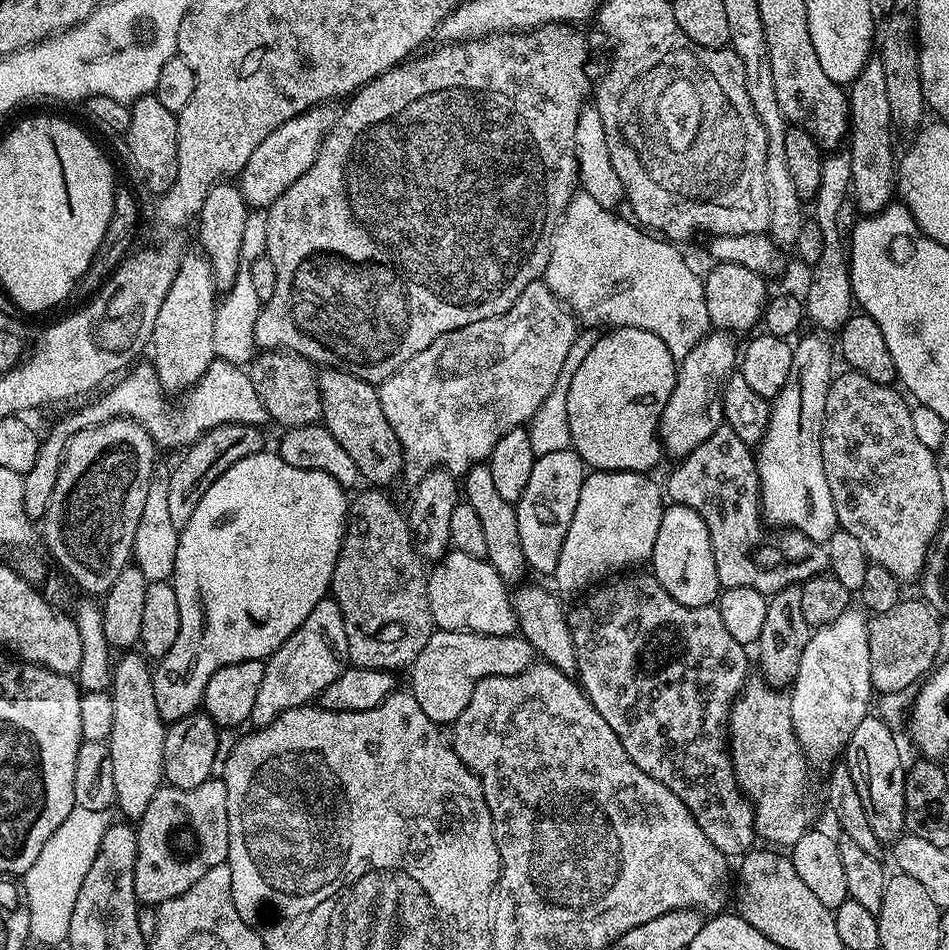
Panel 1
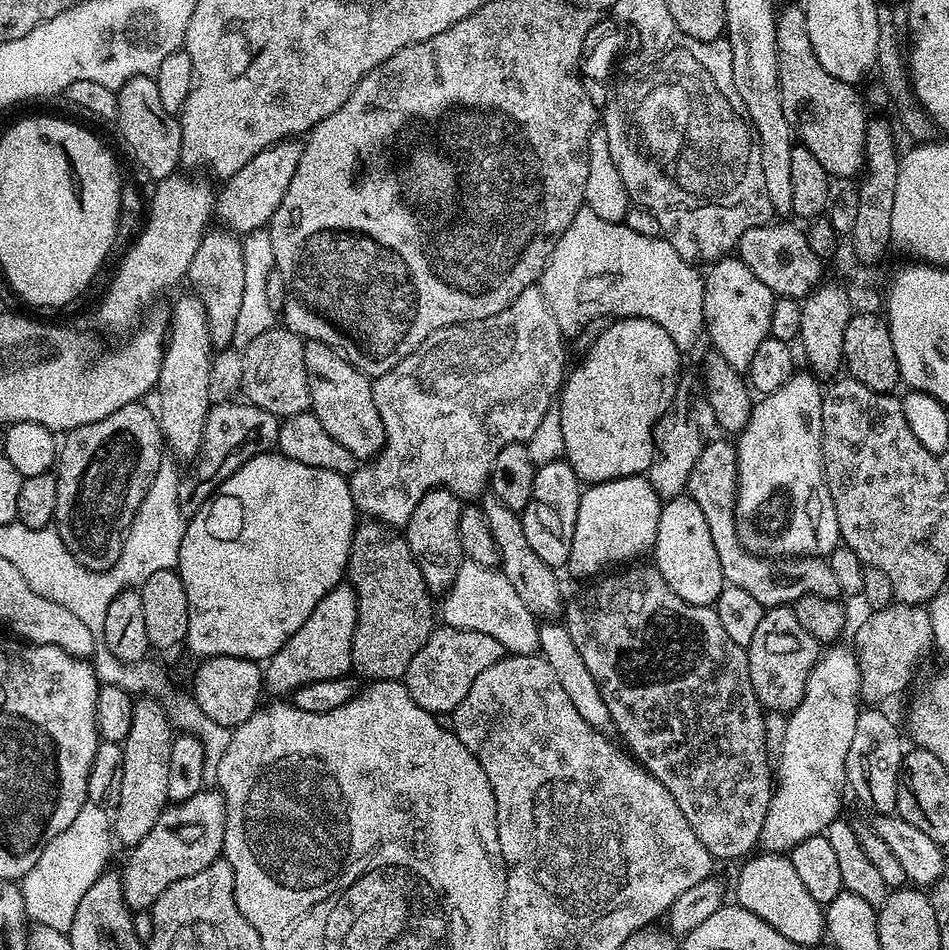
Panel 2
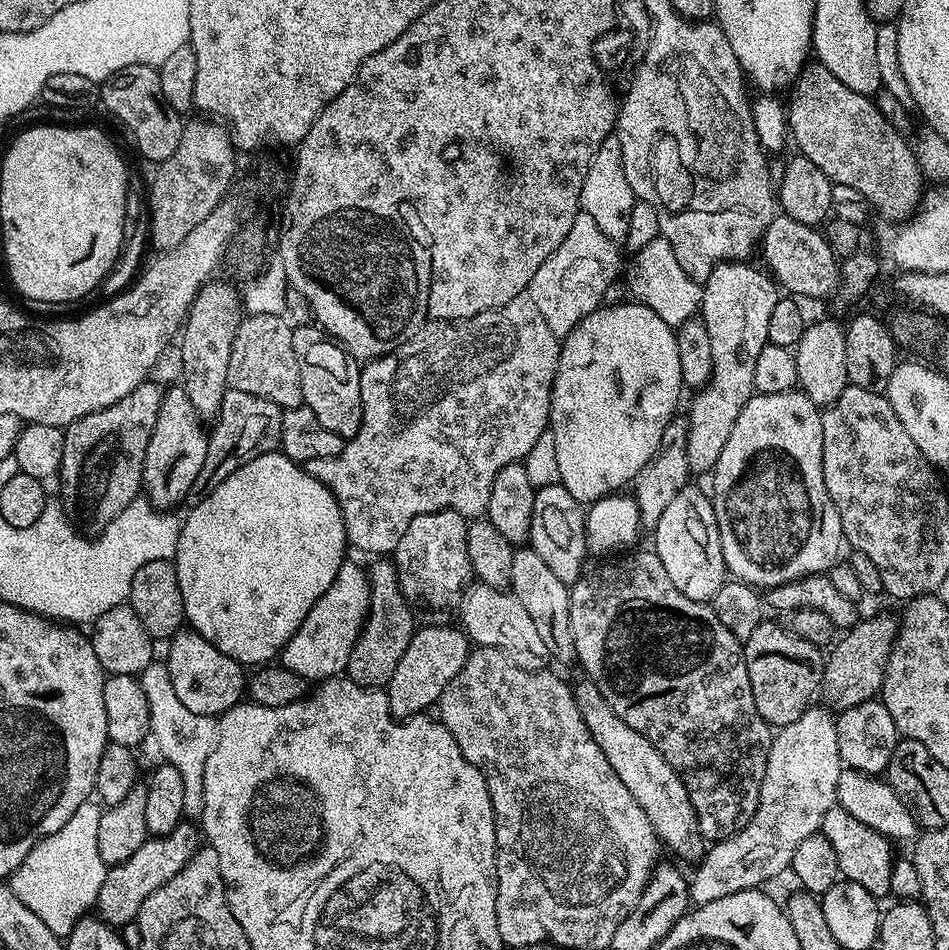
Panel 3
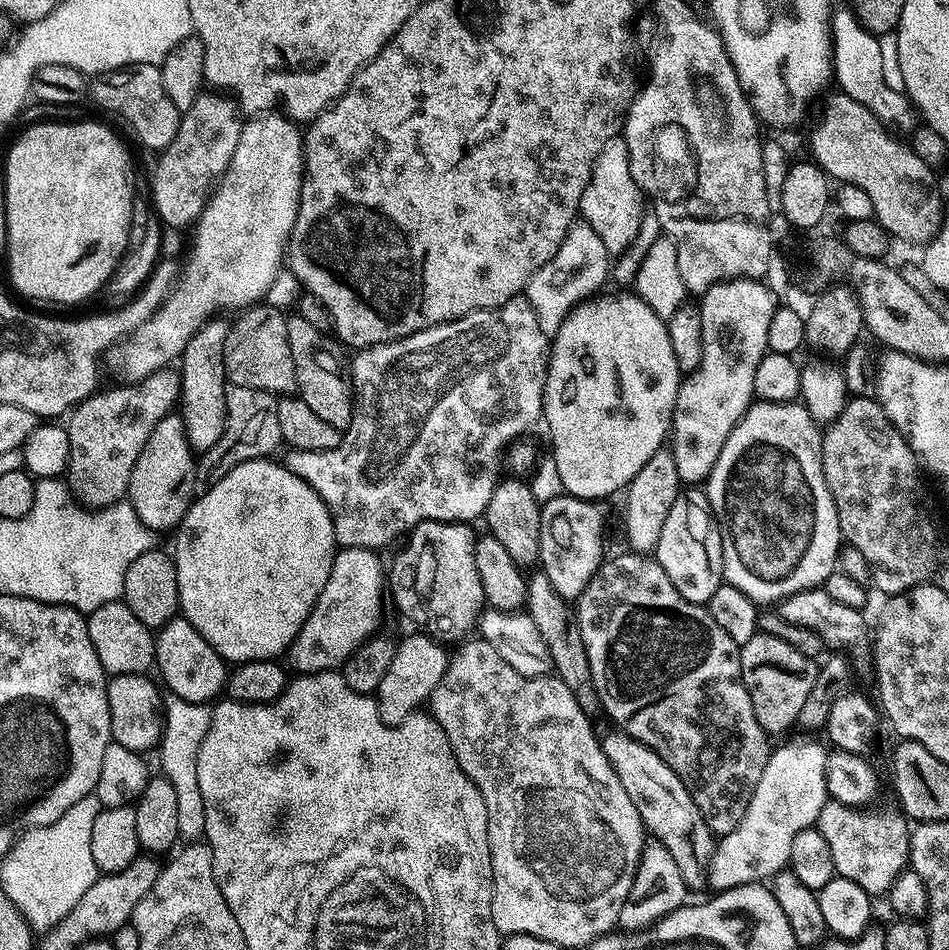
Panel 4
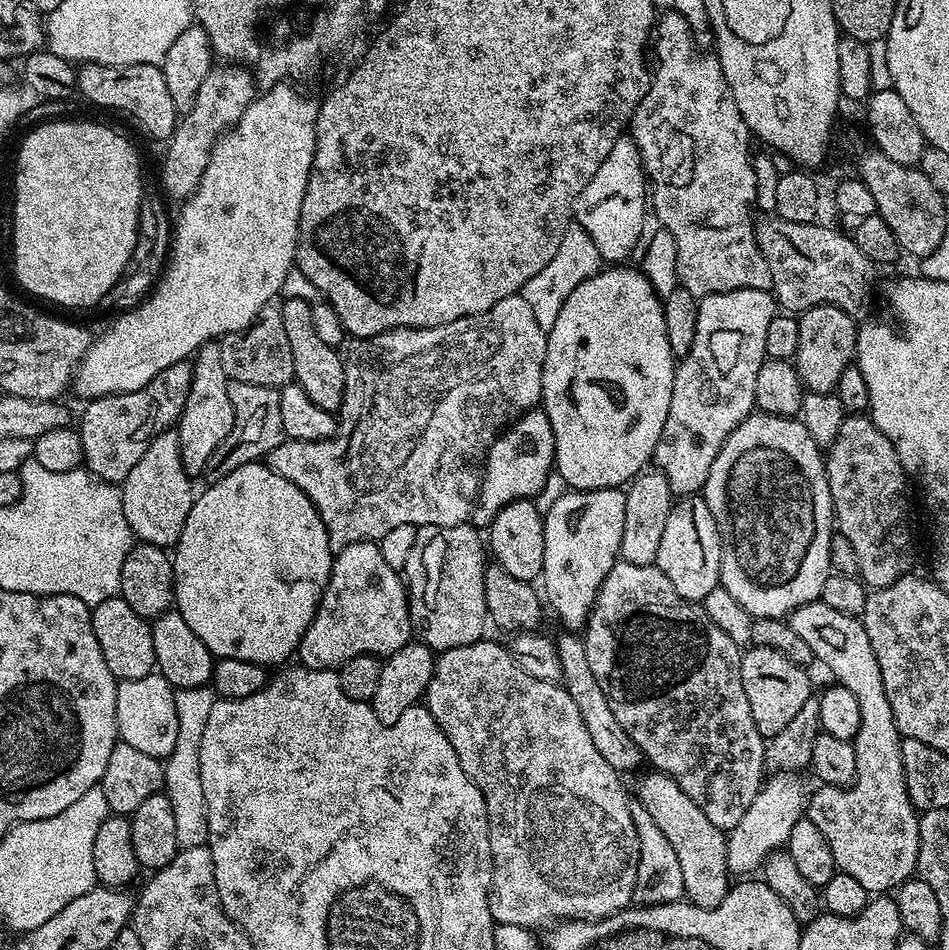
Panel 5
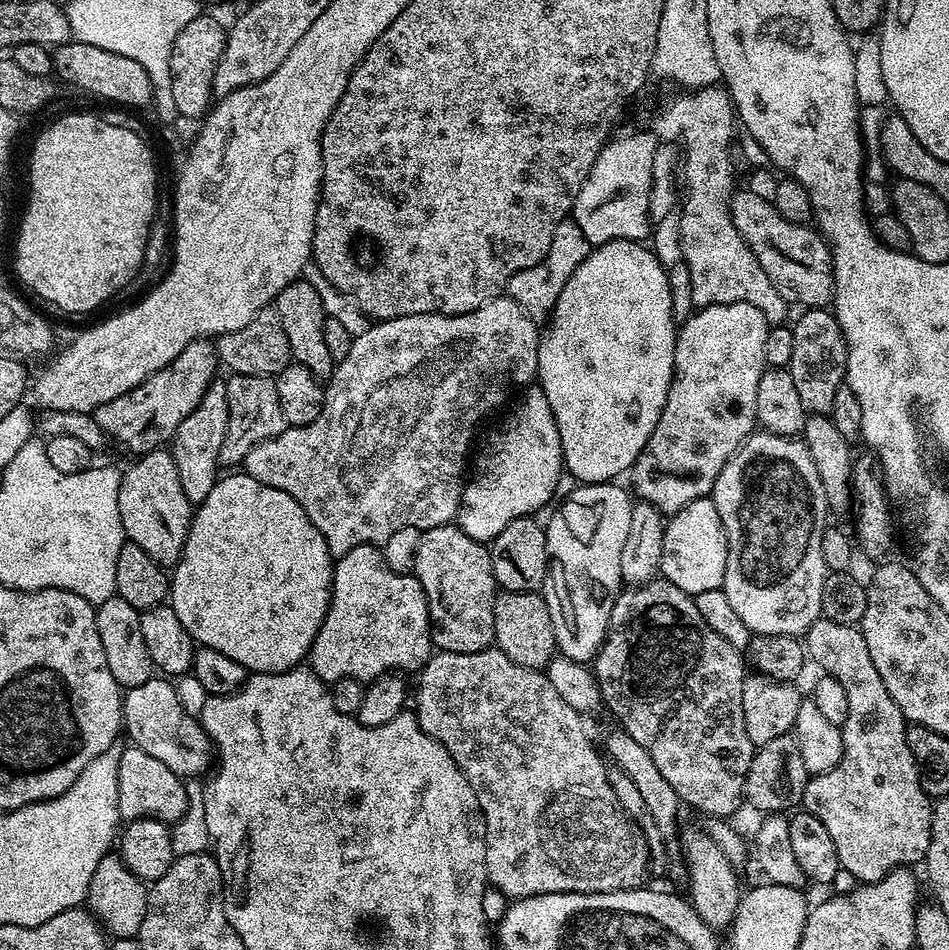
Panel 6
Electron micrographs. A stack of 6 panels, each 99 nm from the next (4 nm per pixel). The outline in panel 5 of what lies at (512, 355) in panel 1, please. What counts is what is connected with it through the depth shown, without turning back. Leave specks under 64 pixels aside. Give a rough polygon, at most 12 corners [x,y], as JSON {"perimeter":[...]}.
{"perimeter":[[523,295],[365,336],[266,463],[333,550],[471,517],[542,400]]}

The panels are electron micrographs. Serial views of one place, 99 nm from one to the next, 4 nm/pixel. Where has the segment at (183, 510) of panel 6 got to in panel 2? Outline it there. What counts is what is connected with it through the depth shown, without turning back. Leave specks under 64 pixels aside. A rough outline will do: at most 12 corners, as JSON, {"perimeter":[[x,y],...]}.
{"perimeter":[[195,294],[172,304],[154,396],[167,451],[191,461],[212,339]]}

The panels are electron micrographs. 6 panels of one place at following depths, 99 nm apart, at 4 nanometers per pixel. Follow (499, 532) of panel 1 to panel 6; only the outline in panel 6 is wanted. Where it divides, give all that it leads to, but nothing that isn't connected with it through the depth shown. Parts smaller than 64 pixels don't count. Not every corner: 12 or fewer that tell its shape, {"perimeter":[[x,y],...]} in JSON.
{"perimeter":[[615,730],[603,751],[638,785],[676,880],[686,876],[676,815],[680,796],[654,758]]}

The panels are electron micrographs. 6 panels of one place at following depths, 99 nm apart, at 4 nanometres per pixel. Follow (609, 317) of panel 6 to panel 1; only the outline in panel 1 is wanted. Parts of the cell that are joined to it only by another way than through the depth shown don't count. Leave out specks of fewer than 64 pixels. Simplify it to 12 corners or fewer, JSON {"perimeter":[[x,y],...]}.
{"perimeter":[[614,328],[574,370],[566,414],[589,469],[662,457],[678,361]]}

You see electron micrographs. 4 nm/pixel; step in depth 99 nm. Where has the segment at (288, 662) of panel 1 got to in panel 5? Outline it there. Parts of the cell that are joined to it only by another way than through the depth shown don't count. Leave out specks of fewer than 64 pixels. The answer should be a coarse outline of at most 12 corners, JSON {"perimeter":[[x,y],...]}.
{"perimeter":[[379,543],[333,555],[303,667],[387,658],[413,639]]}

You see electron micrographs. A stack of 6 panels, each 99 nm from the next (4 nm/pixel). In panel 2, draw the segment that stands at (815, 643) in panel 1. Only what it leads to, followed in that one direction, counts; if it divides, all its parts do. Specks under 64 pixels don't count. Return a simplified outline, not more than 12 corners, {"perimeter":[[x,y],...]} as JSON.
{"perimeter":[[832,646],[787,717],[759,847],[841,815],[860,666]]}

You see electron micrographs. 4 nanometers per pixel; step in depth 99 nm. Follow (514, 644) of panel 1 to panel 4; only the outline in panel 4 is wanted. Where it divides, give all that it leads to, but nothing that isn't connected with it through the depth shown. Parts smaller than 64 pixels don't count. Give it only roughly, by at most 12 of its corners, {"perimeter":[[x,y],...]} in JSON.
{"perimeter":[[431,634],[399,641],[378,689],[398,725],[427,705],[450,652]]}

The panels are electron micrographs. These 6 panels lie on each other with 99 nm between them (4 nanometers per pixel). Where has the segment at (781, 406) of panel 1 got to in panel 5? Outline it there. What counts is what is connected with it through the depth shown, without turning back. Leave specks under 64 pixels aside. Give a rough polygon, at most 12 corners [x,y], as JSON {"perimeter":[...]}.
{"perimeter":[[748,416],[702,495],[720,584],[755,619],[820,599],[822,449]]}

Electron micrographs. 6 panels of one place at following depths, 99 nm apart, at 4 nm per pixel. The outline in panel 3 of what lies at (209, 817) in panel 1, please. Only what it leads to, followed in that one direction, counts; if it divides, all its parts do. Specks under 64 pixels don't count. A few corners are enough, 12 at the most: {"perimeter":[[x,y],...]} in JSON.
{"perimeter":[[195,823],[152,836],[109,867],[96,904],[113,926],[133,923],[202,847]]}

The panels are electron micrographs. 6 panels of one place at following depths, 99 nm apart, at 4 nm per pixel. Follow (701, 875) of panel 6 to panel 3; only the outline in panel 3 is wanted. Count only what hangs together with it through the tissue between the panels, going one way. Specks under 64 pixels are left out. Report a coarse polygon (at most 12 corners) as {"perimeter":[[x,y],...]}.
{"perimeter":[[593,680],[572,688],[578,714],[650,818],[661,845],[703,860],[686,786]]}

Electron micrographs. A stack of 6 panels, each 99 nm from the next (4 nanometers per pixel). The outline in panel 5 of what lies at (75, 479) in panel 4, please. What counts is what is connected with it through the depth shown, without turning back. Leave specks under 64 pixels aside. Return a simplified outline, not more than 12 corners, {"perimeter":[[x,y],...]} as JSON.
{"perimeter":[[192,365],[83,405],[83,467],[119,485],[179,421]]}

